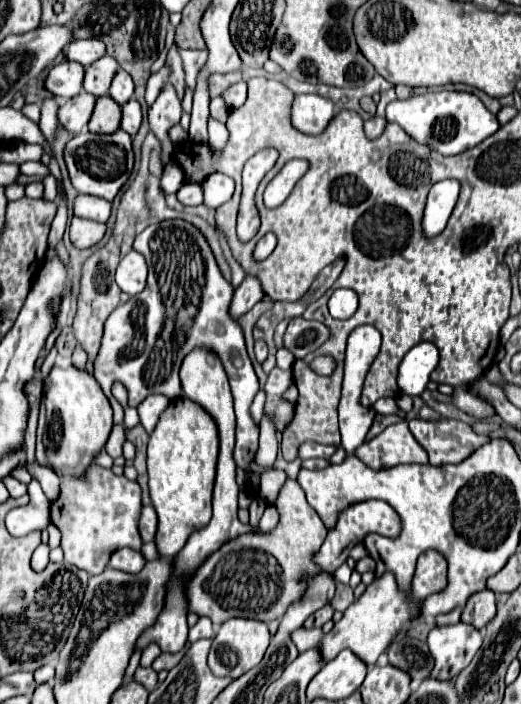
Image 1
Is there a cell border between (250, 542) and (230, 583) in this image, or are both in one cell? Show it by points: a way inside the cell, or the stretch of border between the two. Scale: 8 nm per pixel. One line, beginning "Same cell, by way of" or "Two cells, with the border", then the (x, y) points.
Same cell, by way of (244, 562)

